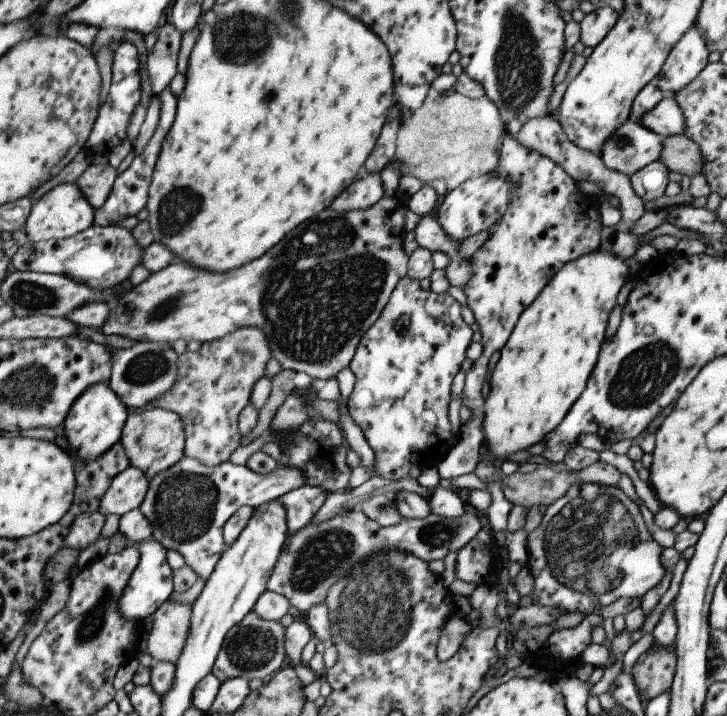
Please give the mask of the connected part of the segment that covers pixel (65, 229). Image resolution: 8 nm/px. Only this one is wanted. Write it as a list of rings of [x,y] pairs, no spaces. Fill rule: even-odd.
[[[64,183],[53,187],[45,193],[37,202],[33,202],[32,208],[23,230],[27,241],[44,241],[49,239],[64,239],[78,232],[84,231],[94,222],[94,210],[84,199],[75,183]]]

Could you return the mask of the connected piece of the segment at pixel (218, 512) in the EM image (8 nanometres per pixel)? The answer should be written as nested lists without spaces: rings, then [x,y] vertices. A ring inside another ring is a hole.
[[[182,456],[166,471],[149,480],[138,509],[150,522],[152,538],[164,549],[179,552],[185,565],[189,566],[199,579],[207,580],[225,549],[221,537],[225,520],[243,504],[254,509],[303,484],[304,472],[283,464],[277,464],[267,474],[259,474],[245,465],[233,465],[228,461],[214,467],[206,467],[192,458]]]

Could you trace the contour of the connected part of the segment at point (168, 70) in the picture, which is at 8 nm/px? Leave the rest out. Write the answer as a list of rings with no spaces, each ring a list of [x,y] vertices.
[[[170,23],[158,27],[157,40],[147,54],[147,70],[155,96],[167,88],[176,73],[177,52],[182,34]]]

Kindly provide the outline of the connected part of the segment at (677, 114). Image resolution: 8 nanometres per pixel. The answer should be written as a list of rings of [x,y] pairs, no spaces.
[[[663,97],[653,108],[645,111],[637,123],[661,137],[681,134],[684,129],[683,115],[673,97]]]

